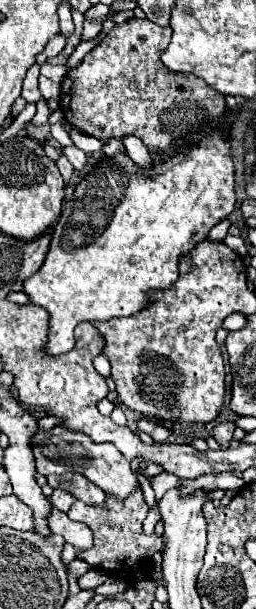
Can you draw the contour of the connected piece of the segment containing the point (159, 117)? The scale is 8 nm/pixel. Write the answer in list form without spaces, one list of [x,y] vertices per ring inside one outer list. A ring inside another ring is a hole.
[[[131,18],[123,24],[117,24],[103,42],[93,48],[83,62],[69,70],[61,82],[59,108],[65,114],[65,120],[77,130],[95,136],[103,144],[111,138],[123,140],[125,136],[137,136],[149,150],[167,152],[173,144],[187,144],[199,140],[207,124],[219,120],[225,114],[225,96],[203,84],[197,76],[187,76],[173,72],[163,66],[161,52],[171,42],[171,28],[153,24],[147,18]]]

